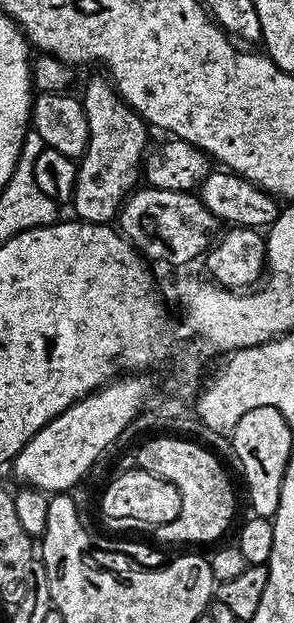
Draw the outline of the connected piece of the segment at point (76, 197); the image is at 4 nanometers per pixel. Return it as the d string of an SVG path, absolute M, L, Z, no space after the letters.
M106 78L103 79L89 80L81 94L81 102L89 121L89 141L75 169L77 181L70 206L75 207L76 220L110 224L118 216L125 198L140 182L141 164L149 147L149 127L121 98L114 86Z

